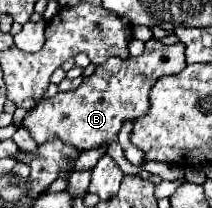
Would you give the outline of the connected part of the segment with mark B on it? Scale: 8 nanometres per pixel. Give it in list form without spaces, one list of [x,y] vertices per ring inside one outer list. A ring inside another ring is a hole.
[[[155,39],[145,43],[145,51],[139,57],[129,57],[127,61],[111,57],[95,69],[95,73],[75,89],[67,93],[57,93],[55,97],[43,99],[35,109],[23,119],[23,127],[29,129],[37,143],[45,143],[59,137],[63,143],[71,143],[79,151],[109,145],[117,139],[117,133],[127,119],[137,119],[149,111],[149,89],[161,75],[179,73],[185,67],[185,45],[181,41],[173,45],[163,45]]]

